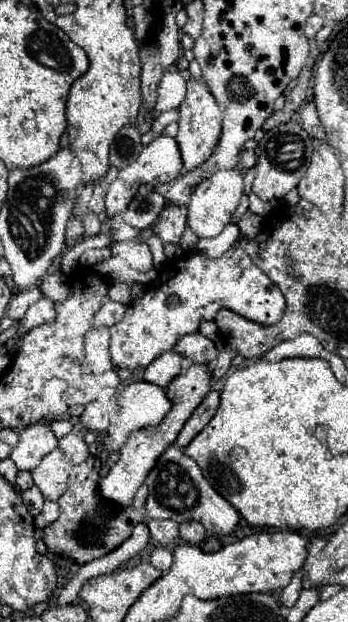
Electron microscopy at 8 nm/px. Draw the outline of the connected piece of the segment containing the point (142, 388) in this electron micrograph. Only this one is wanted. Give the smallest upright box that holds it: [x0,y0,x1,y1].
[109,380,171,444]

